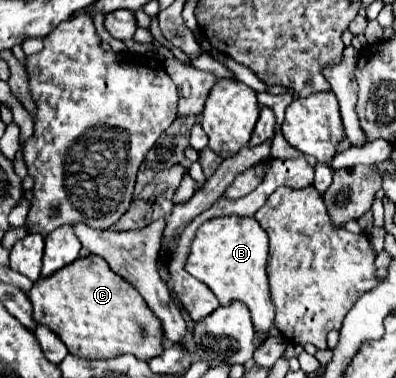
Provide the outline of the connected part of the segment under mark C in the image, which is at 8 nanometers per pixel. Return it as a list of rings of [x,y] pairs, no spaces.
[[[89,255],[85,259],[77,259],[75,263],[59,269],[53,277],[39,279],[33,289],[27,293],[29,301],[33,303],[33,317],[37,323],[51,327],[61,341],[67,345],[71,355],[79,355],[85,359],[111,359],[125,353],[135,355],[137,359],[149,361],[163,353],[163,325],[147,307],[139,291],[115,271],[111,271],[109,263],[99,255]]]

